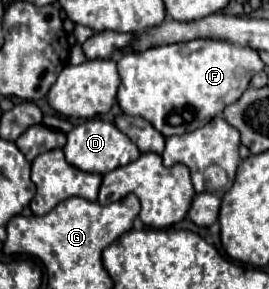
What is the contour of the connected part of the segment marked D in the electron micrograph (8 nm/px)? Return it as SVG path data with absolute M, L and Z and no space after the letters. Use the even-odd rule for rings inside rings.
M92 118L76 124L68 132L68 142L64 146L64 154L68 164L76 166L82 172L94 172L94 174L106 174L110 170L116 170L120 166L126 166L134 162L140 156L140 150L130 142L126 134L122 134L112 122Z

